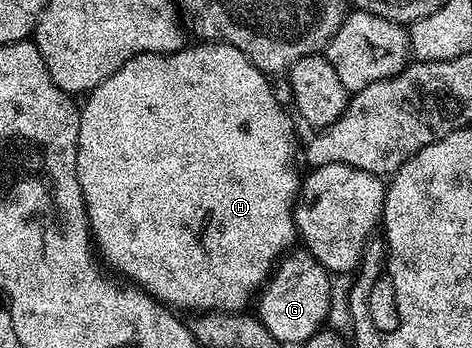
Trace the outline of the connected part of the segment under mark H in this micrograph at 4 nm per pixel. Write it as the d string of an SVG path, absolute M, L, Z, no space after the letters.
M199 42L196 48L184 46L178 52L140 52L138 56L129 58L120 68L116 69L109 78L105 78L96 86L86 93L84 104L81 104L79 113L79 133L77 134L77 178L83 202L87 207L87 222L89 225L90 235L93 237L94 247L103 255L102 263L112 268L115 272L120 272L124 276L124 281L138 286L143 291L154 296L156 300L170 306L172 309L192 308L192 313L202 314L204 312L233 312L238 313L247 303L256 299L257 293L266 285L273 269L278 265L281 257L292 247L291 244L297 240L297 229L295 226L295 205L297 197L301 191L301 176L295 173L295 124L291 121L292 113L283 109L281 101L275 97L275 92L271 89L268 77L241 50L237 50L231 44L226 42Z

